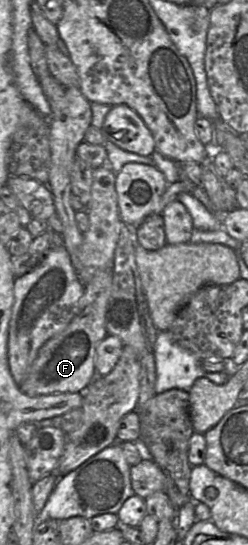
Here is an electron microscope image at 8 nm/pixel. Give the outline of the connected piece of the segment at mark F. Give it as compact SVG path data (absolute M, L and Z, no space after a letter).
M112 269L95 272L93 278L85 285L77 314L62 332L48 339L39 349L23 383L19 386L22 393L29 397L56 393L82 394L97 376L94 365L95 354L98 344L108 335L105 315L112 277Z

